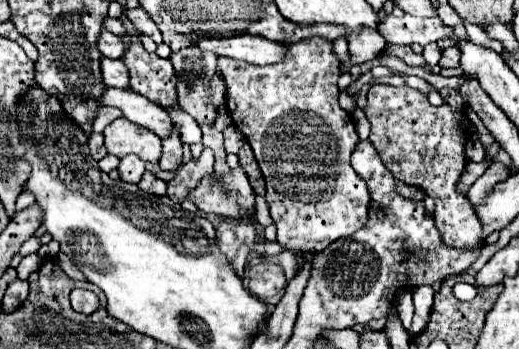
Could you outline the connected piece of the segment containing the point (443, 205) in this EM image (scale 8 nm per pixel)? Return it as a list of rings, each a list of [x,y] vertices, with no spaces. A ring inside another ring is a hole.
[[[374,84],[368,90],[364,112],[372,124],[368,140],[374,144],[384,166],[394,178],[408,186],[416,186],[434,198],[434,222],[442,242],[458,250],[472,250],[478,246],[482,242],[482,224],[468,198],[456,192],[456,184],[466,168],[466,112],[456,112],[446,102],[442,106],[432,106],[424,92],[388,84]]]

